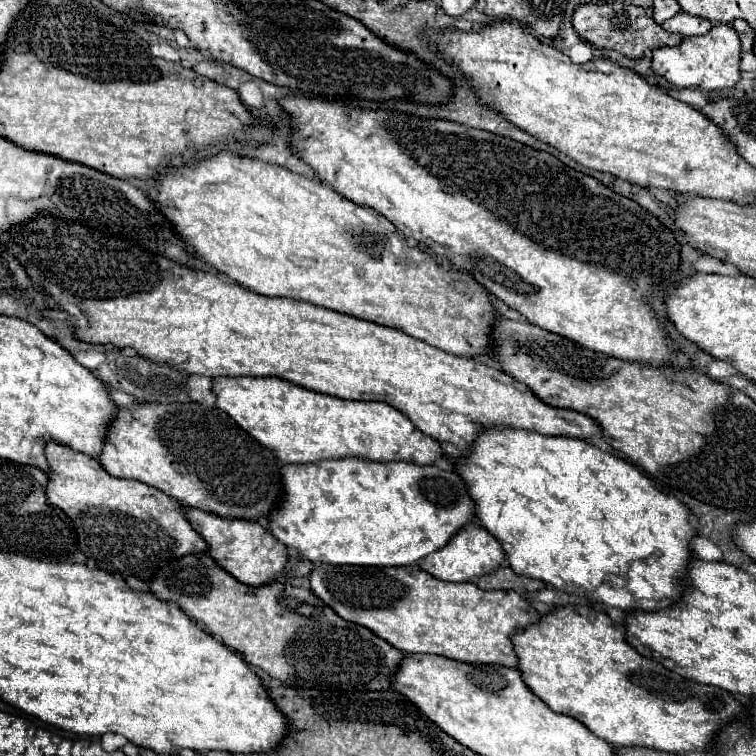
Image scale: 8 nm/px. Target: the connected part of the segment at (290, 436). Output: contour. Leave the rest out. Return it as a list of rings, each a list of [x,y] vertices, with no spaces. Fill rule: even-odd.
[[[216,377],[212,379],[216,407],[228,413],[246,433],[268,447],[284,463],[316,463],[324,459],[364,457],[372,461],[412,461],[416,465],[432,465],[442,457],[440,443],[412,425],[412,421],[398,409],[386,403],[346,401],[332,395],[314,393],[280,377]]]

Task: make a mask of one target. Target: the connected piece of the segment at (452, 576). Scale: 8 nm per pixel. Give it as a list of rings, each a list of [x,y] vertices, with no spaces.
[[[468,523],[458,533],[454,533],[454,537],[450,537],[450,541],[442,549],[418,561],[418,567],[422,567],[422,571],[430,573],[436,579],[456,583],[456,581],[474,581],[474,577],[486,575],[496,567],[500,567],[502,561],[504,561],[504,553],[498,541],[494,541],[494,537],[490,537],[490,533],[482,529],[478,523]]]

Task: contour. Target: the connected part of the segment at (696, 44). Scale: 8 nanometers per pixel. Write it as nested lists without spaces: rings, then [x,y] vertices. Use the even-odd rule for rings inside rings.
[[[718,23],[706,35],[686,37],[676,47],[654,49],[652,69],[656,75],[668,79],[676,87],[700,87],[704,91],[716,91],[732,87],[740,79],[740,39],[732,25]]]

